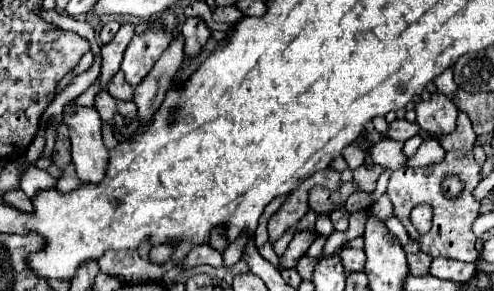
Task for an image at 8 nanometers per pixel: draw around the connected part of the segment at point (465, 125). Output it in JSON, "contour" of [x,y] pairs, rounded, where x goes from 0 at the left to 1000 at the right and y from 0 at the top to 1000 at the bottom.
{"contour":[[[929,388],[921,450],[909,457],[909,464],[901,464],[897,478],[889,478],[889,491],[893,491],[893,505],[901,519],[921,519],[929,505],[937,505],[937,519],[949,519],[949,512],[957,512],[962,478],[966,478],[966,464],[953,443],[953,416],[945,409],[945,395]]]}

